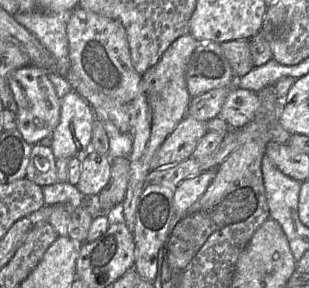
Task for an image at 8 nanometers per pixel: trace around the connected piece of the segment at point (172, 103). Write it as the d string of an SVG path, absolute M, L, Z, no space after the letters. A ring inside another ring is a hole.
M191 34L177 38L166 49L159 61L142 75L140 91L128 103L133 147L128 157L130 161L129 182L117 215L132 232L135 224L137 202L146 185L146 177L151 170L151 160L167 136L173 132L187 114L192 97L188 92L185 81L185 68L198 43Z

